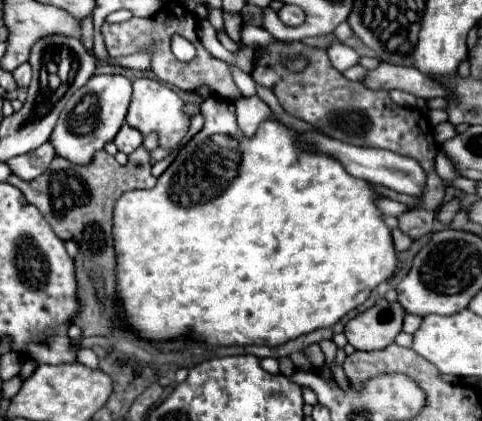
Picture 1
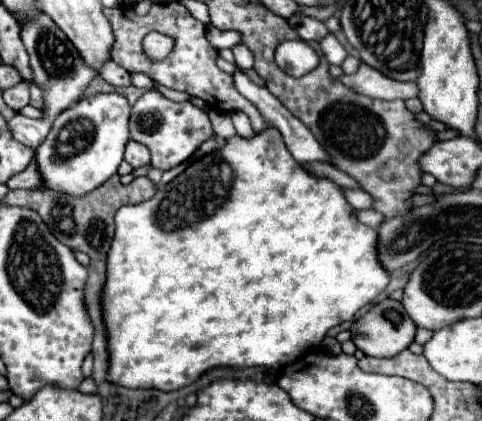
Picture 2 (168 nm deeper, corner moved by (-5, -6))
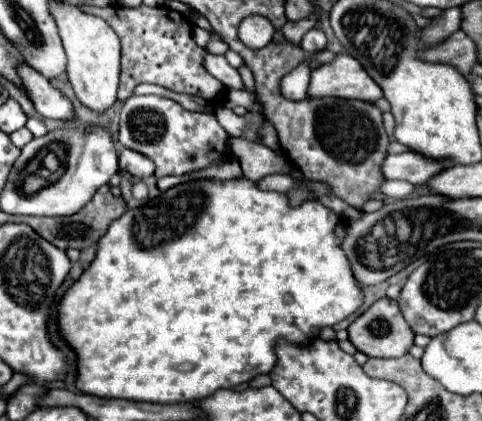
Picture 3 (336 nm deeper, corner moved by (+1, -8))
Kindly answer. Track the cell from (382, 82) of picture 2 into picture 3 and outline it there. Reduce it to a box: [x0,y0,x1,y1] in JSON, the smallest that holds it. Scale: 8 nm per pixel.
[308,54,382,102]

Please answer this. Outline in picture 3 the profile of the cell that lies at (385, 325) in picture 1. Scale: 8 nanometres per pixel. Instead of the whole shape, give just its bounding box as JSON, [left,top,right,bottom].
[348,298,414,358]

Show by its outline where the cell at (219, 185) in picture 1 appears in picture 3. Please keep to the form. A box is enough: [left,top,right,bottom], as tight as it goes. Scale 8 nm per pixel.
[58,178,362,404]

